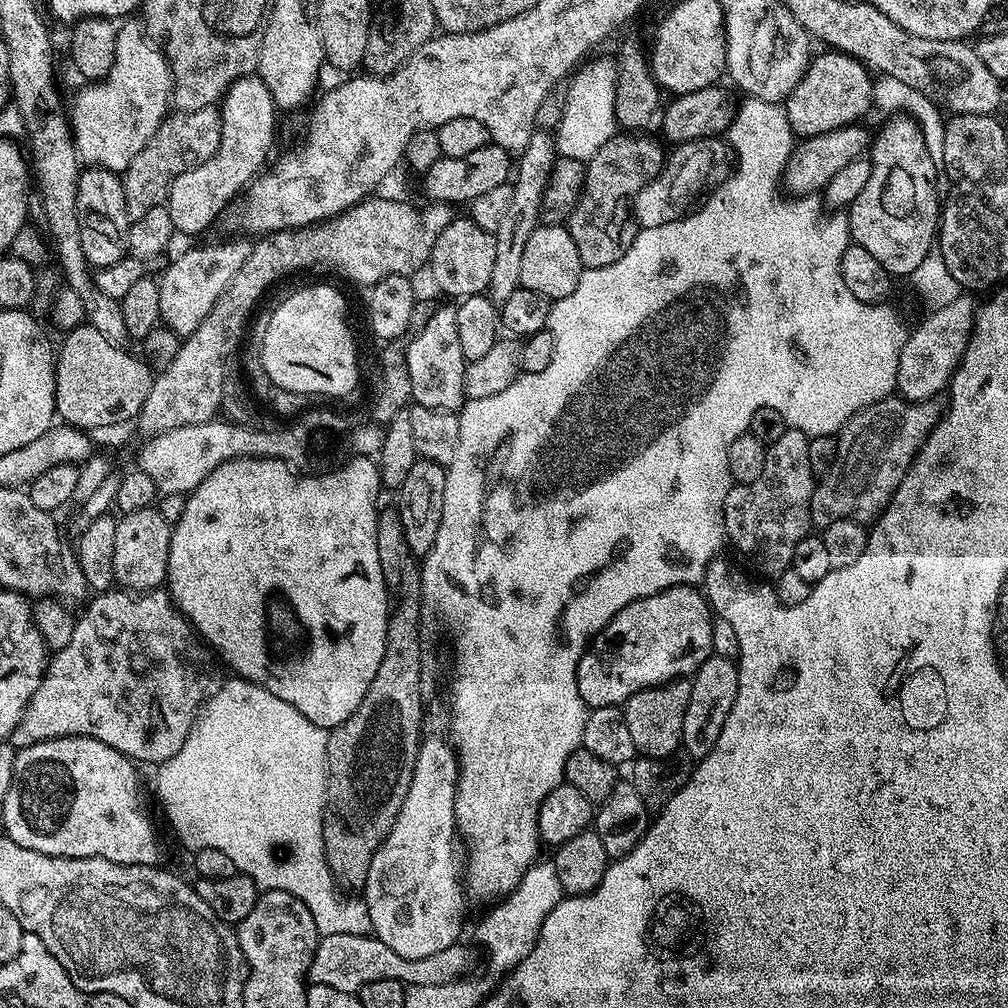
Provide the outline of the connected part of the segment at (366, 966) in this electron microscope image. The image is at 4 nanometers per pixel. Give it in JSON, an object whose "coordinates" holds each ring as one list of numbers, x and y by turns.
{"coordinates":[[330,934,321,936,308,967,307,979,312,984,334,986,334,990,356,994,362,986,366,986,366,982,378,982,382,978,397,980,406,986,442,986,461,979,471,964,472,952,464,942,446,946,446,950,437,950,435,954,426,954,426,958,411,960,390,950,390,946,386,946,386,942,379,940,375,934]]}

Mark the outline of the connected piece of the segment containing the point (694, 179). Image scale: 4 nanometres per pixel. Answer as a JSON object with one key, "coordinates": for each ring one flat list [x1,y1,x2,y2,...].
{"coordinates":[[707,136,701,140,691,140,685,144,675,145,667,153,659,174,652,177,631,201,630,208,634,213,635,223,640,228,653,228,662,226,666,222,680,220,688,215,701,199,705,189,713,183,712,175,719,168,727,169,729,164,730,148,720,136]]}

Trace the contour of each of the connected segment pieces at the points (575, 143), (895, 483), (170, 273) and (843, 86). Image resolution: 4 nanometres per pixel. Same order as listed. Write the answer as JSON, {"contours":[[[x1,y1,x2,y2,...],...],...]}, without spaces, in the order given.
{"contours":[[[608,60,585,61,573,75,574,80,569,81,566,110,564,116,557,126,555,142,557,153,560,156,574,158,575,160,588,161,609,141,610,137,617,133,618,125,614,114,614,90,617,84,617,72,615,63]],[[889,398,880,400,871,408,863,408,845,422,838,433,836,461,828,472,823,473,812,495,812,522,817,529,823,530,830,526,830,522,839,520,857,520,863,525,875,521,892,501,892,495,896,493,912,461,920,453,920,447,928,440,928,435,940,420,942,408,936,404,938,403,932,400,912,403,903,398]],[[220,240,217,244,200,244,197,248,186,249,161,276,158,276,160,286,158,306,163,327,174,330,181,338,198,330,198,326,202,326,206,314,210,314,210,310,214,310,214,302,218,302,222,290,226,290,226,286,230,286,230,278,234,278,234,274,238,274,238,270,241,268,242,262,246,262,251,249,252,244,244,240]],[[824,50,821,56,820,53,813,55,806,74,802,74,798,86,794,86,783,105,793,133,800,138,817,136,863,121,863,116,873,107,873,81,873,73,863,62,845,52]]]}

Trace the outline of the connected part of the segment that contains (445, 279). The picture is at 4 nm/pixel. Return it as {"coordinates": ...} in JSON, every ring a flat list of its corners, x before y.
{"coordinates":[[453,218,450,226,438,234,438,242,434,242,430,269,432,280,445,292,448,298,478,296,488,292,490,274,494,267,495,235,482,226,478,226,471,218]]}

